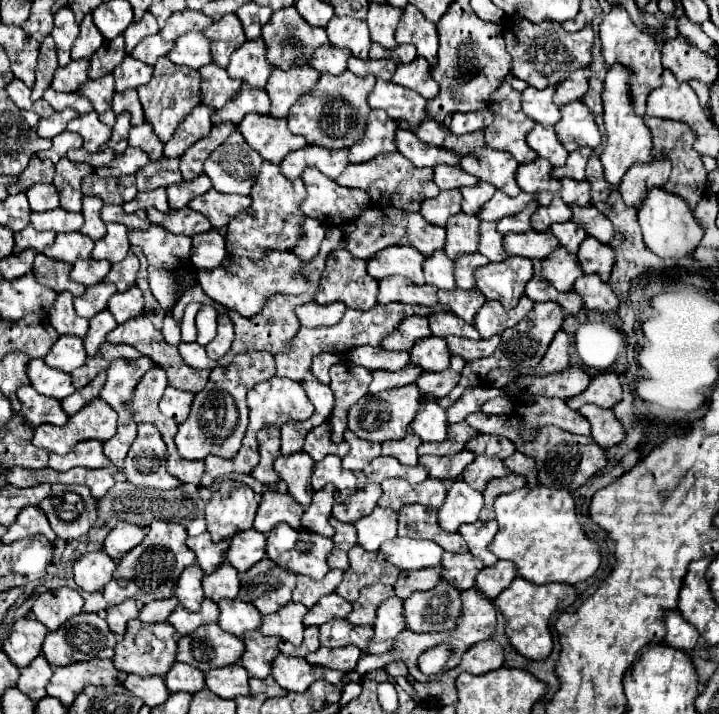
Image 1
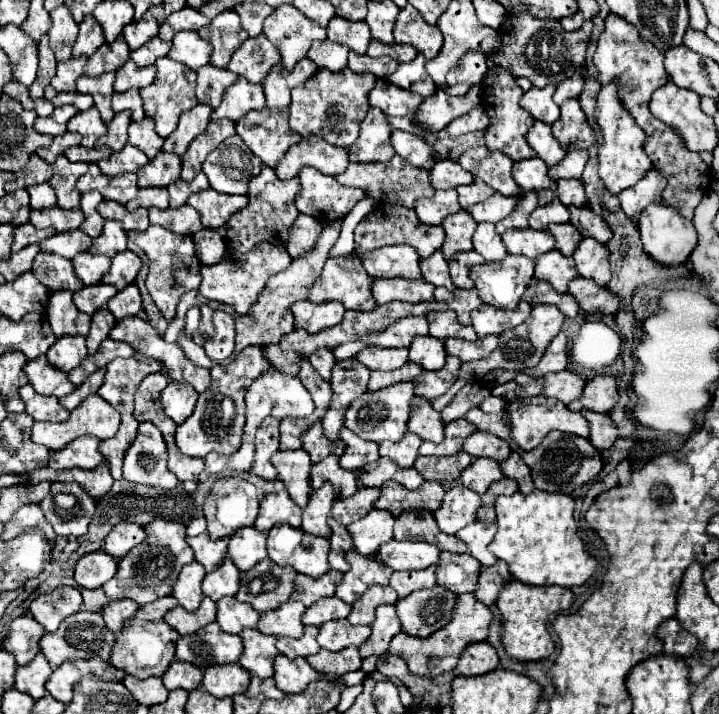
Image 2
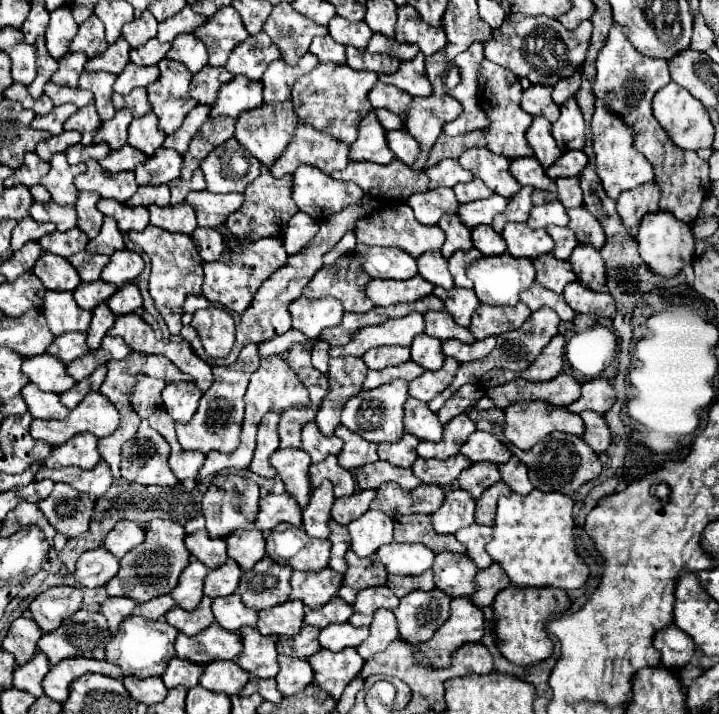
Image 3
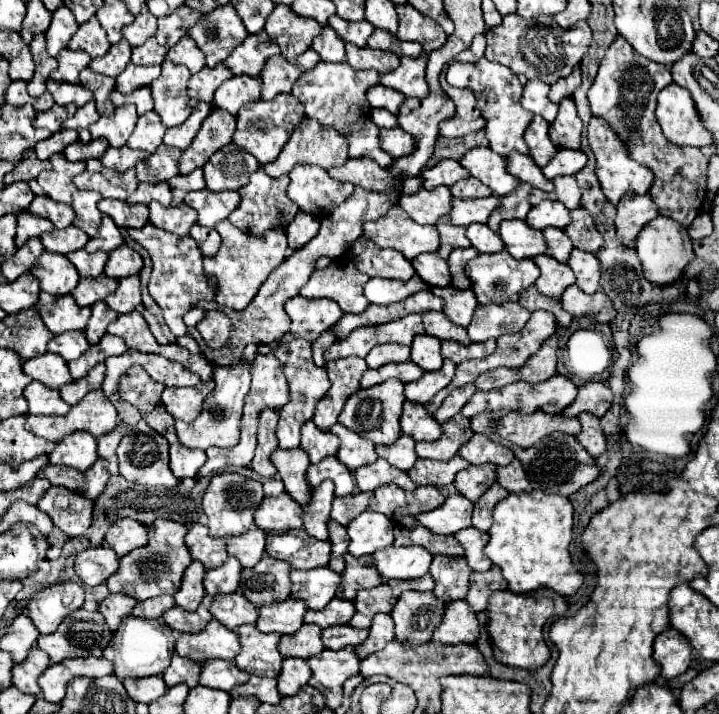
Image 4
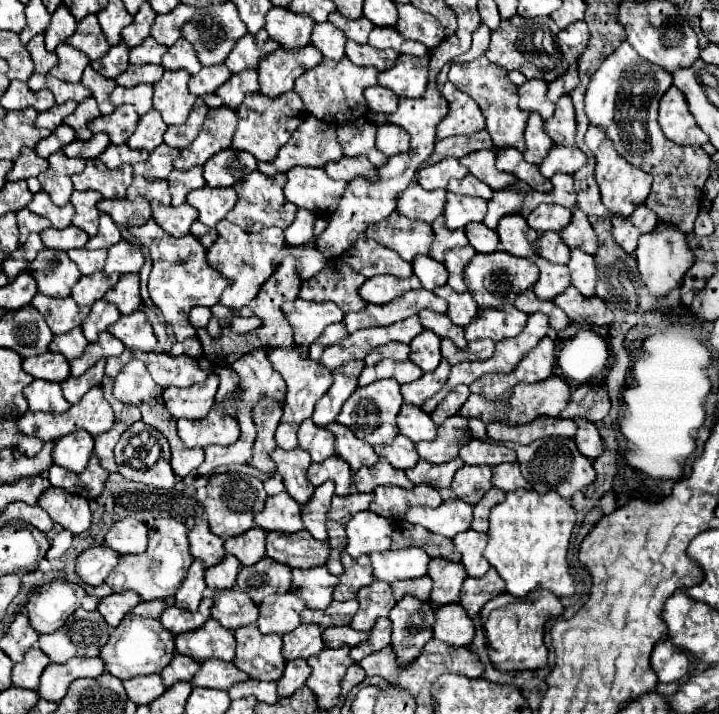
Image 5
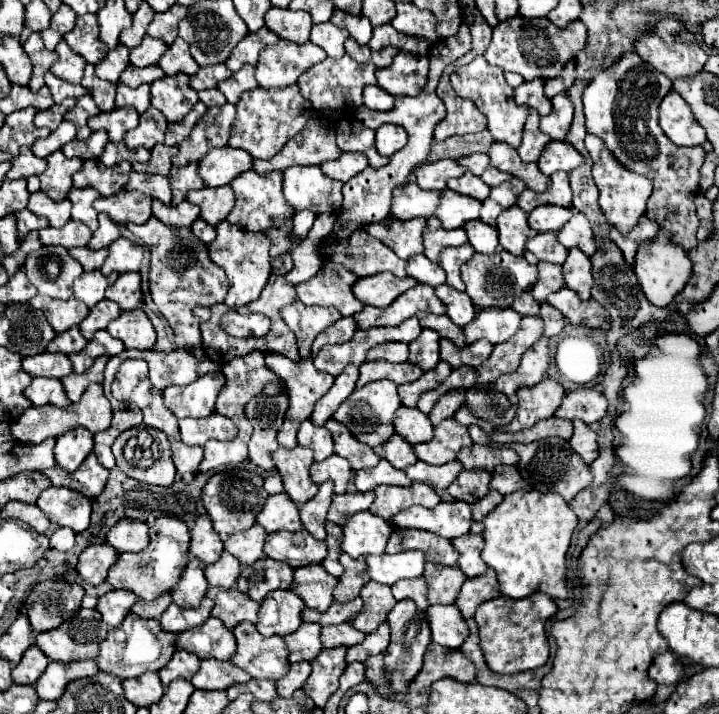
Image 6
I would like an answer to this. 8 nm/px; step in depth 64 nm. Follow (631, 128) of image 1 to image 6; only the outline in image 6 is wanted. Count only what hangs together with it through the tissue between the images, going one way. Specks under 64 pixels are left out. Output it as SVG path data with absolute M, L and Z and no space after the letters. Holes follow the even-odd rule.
M586 136L586 150L590 152L594 166L592 166L592 178L600 190L598 204L608 220L610 226L614 226L618 232L628 234L640 220L640 216L646 212L646 200L652 194L652 182L636 172L628 172L604 146L604 142L598 136Z

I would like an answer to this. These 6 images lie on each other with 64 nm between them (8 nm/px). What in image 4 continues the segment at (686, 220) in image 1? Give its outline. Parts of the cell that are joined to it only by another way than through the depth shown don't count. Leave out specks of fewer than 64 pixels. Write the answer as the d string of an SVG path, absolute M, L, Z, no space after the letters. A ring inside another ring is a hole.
M658 216L646 224L644 232L640 232L636 238L636 252L642 262L642 272L646 280L654 286L670 286L678 282L684 274L684 268L692 262L692 256L694 256L688 230L666 216Z

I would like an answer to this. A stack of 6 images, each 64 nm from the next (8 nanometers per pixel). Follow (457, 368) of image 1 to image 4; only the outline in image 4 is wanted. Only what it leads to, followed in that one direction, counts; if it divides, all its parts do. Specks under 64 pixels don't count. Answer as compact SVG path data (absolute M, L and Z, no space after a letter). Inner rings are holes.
M444 360L442 368L436 372L424 372L424 376L416 382L408 382L404 386L404 396L410 402L416 404L426 404L436 392L440 392L442 388L446 388L454 376L454 368L456 364L452 364L452 360Z

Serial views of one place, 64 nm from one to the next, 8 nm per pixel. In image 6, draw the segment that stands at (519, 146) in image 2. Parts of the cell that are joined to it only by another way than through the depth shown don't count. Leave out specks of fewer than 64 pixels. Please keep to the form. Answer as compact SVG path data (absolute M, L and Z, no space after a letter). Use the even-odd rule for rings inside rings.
M476 56L468 66L460 66L456 72L450 74L452 88L460 98L468 98L476 104L476 108L488 118L488 130L496 142L506 142L512 148L520 146L522 128L528 118L528 108L520 108L514 102L514 90L504 80L504 70L488 64L484 56Z

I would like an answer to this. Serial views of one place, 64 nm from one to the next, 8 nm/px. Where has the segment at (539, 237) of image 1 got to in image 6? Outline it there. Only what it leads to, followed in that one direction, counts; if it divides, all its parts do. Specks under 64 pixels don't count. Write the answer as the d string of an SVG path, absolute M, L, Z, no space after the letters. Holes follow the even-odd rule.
M512 206L498 216L496 228L500 230L500 246L510 254L522 256L524 244L538 232L528 226L528 214L520 210L520 206Z

